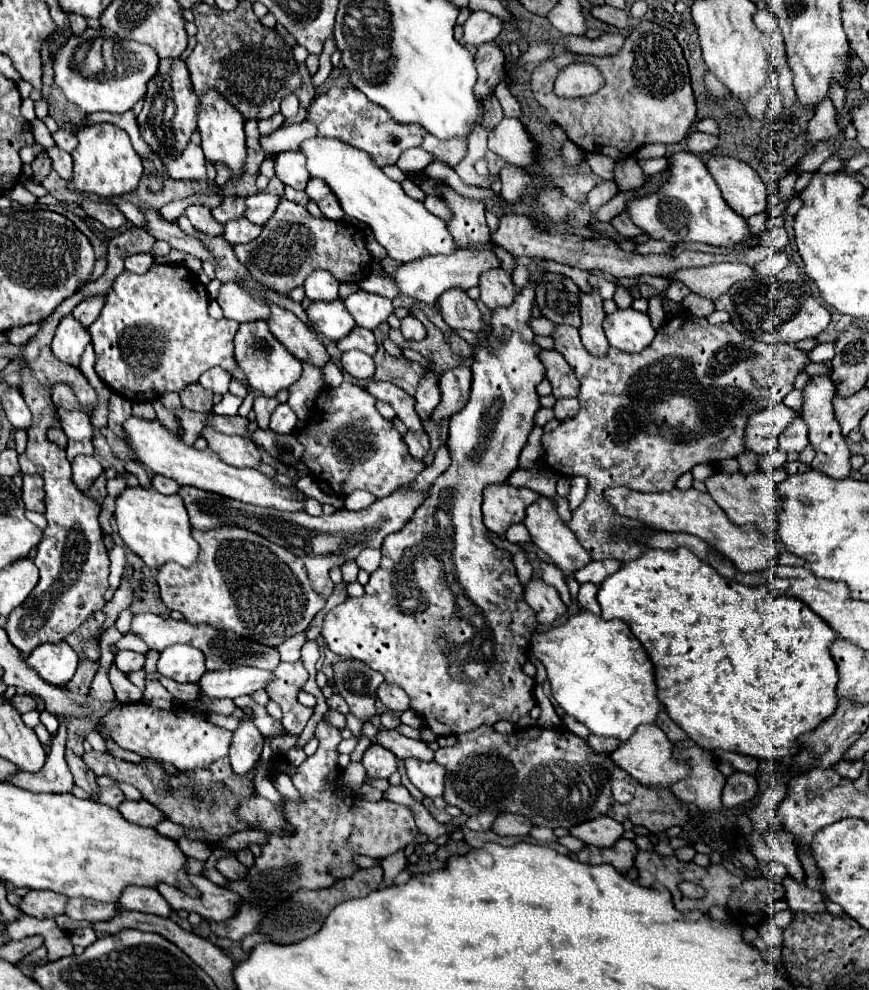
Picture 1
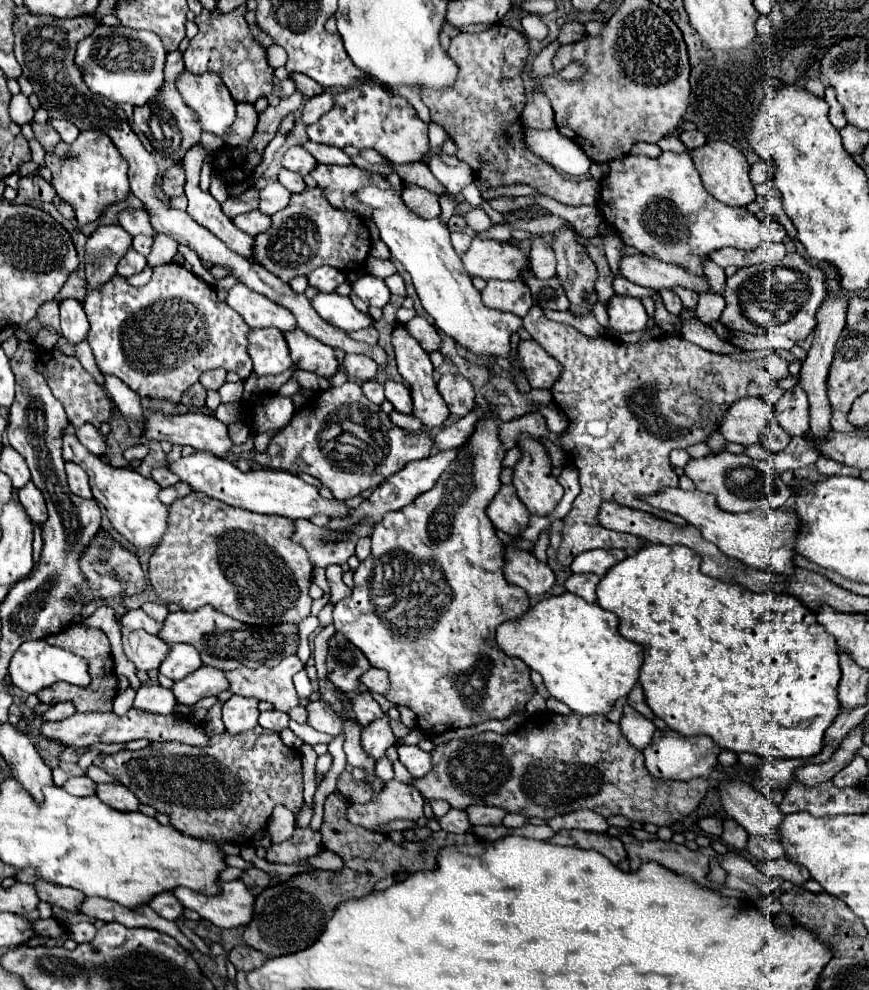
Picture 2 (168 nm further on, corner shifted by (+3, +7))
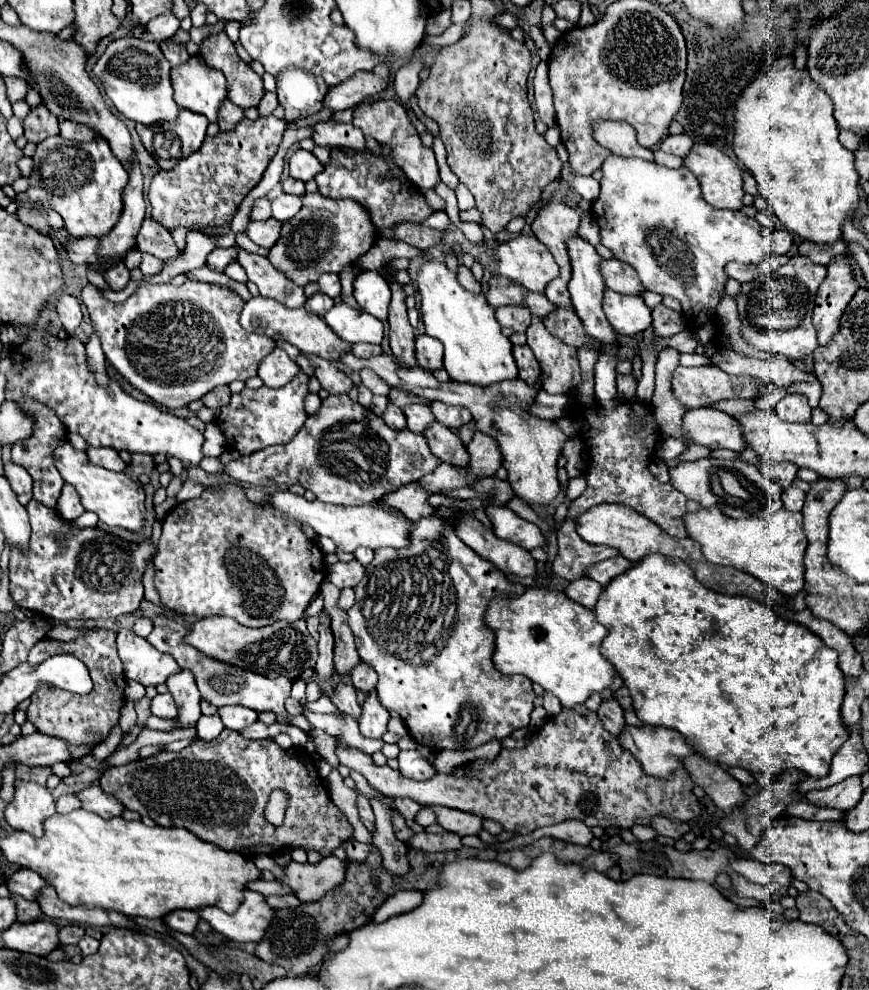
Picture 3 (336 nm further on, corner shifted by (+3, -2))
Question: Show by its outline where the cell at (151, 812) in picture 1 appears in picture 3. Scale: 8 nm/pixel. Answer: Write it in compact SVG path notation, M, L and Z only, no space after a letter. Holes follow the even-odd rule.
M90 785L78 791L78 797L82 797L82 807L86 811L92 811L104 819L112 819L124 813L124 805L110 793L104 793L100 785Z

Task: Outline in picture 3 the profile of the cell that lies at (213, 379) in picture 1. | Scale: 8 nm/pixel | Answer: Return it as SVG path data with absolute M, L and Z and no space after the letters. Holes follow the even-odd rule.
M222 385L222 387L216 387L216 389L208 391L208 393L202 397L202 401L204 401L206 407L224 407L224 405L228 405L230 395L232 395L230 389L228 389L226 385Z

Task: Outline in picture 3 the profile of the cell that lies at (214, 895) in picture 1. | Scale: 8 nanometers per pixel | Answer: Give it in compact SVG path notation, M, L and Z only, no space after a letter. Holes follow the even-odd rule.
M248 889L244 891L242 905L232 915L218 907L202 907L196 913L212 927L212 931L218 931L226 939L254 943L262 939L262 933L266 933L266 925L270 925L270 917L274 915L266 901L262 901L262 895Z

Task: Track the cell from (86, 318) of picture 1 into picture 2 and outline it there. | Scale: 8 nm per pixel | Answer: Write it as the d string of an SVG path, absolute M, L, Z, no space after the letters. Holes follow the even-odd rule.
M120 224L98 226L86 242L86 290L108 282L116 274L116 264L128 252L132 236Z

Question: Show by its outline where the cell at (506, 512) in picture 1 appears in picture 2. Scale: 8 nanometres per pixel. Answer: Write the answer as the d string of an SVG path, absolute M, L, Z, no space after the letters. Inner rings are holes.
M512 484L498 490L490 506L486 508L486 514L492 520L494 528L514 538L518 538L518 532L522 532L522 528L526 528L526 524L530 522L530 512L526 512L524 504L518 500L516 488Z

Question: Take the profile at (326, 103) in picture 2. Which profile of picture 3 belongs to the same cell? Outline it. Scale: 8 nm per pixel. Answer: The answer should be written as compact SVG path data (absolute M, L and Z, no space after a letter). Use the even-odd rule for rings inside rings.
M376 65L370 73L356 73L346 81L346 85L336 85L334 89L328 89L328 95L324 97L324 109L330 109L332 113L350 109L358 105L366 97L374 97L380 91L384 91L390 83L390 69L386 65Z

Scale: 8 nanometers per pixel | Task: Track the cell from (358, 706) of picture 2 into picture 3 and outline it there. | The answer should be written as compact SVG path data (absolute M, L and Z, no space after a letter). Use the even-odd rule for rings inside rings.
M340 683L336 687L336 693L332 695L332 701L334 705L338 705L338 709L344 713L344 715L350 715L354 719L358 719L362 715L362 707L358 703L358 697L356 697L356 689L352 685L346 685L346 683Z

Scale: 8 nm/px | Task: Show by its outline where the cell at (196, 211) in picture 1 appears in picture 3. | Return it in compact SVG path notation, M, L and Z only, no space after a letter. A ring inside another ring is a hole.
M236 247L236 249L238 249L236 261L244 267L248 279L258 285L262 297L276 299L286 307L302 307L304 305L306 297L304 297L302 287L294 285L292 281L286 281L286 277L282 277L282 273L278 273L266 257L250 253L240 247Z

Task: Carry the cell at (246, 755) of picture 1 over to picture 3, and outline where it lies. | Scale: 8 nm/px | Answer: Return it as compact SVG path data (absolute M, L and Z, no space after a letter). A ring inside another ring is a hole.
M234 705L234 707L220 707L218 715L222 719L222 723L232 729L232 731L242 731L248 725L252 725L258 719L258 713L254 713L252 709L246 709L242 705Z

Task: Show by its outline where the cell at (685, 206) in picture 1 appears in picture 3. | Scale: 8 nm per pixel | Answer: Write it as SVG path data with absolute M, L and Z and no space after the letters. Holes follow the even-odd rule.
M610 155L604 165L602 165L602 181L600 181L600 197L596 199L596 203L592 203L592 217L598 221L598 227L600 227L600 237L602 237L602 245L606 245L616 259L624 261L624 263L630 263L636 271L638 271L638 277L642 281L642 285L648 289L648 291L654 291L654 293L660 293L660 295L670 295L670 297L676 297L680 303L682 303L682 309L684 309L684 319L686 319L686 327L688 329L698 329L702 325L708 325L712 323L712 315L716 311L716 305L718 305L718 299L720 299L720 293L724 291L724 283L726 283L726 273L724 273L724 265L728 261L740 261L740 263L760 263L762 261L762 251L760 251L760 239L762 239L762 231L760 231L760 225L756 219L750 219L746 217L742 211L724 211L724 209L714 209L712 205L708 205L704 199L702 199L702 193L700 193L700 185L698 185L698 179L692 175L692 171L688 171L686 167L680 167L680 169L668 169L668 167L662 167L654 161L642 161L642 159L624 159L620 155Z

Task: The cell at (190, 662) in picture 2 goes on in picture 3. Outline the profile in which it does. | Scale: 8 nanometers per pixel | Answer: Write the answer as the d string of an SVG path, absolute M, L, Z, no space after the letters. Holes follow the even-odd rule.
M180 669L178 673L170 675L166 681L176 705L178 705L178 727L194 725L200 713L200 693L194 681L194 673L190 669Z

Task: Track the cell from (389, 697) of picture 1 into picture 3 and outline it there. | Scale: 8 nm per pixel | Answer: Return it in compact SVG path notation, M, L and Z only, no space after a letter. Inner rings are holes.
M360 663L354 667L354 673L350 673L352 677L352 685L364 693L372 693L378 685L378 675L374 669L370 669L368 665Z

